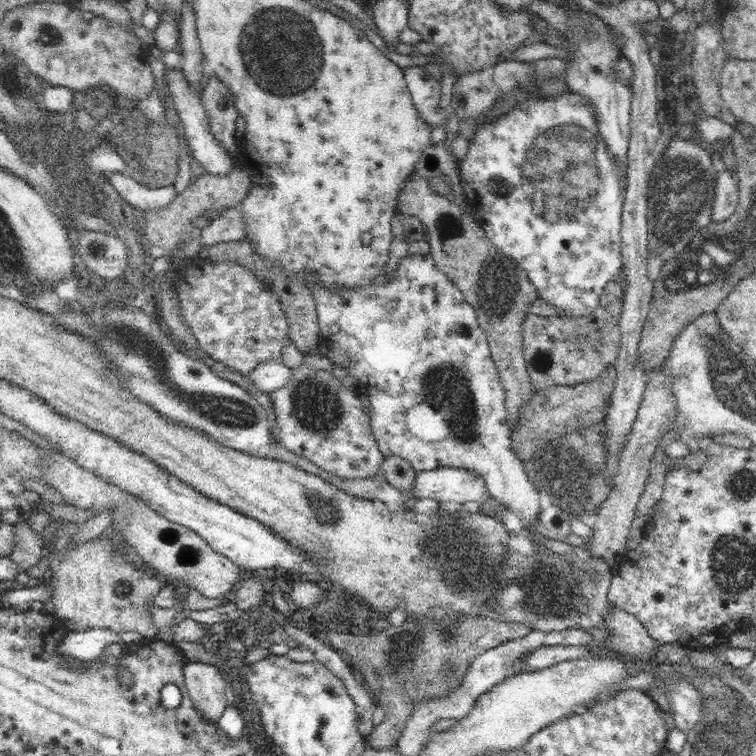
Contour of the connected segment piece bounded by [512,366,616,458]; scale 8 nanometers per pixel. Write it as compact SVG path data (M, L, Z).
M612 366L610 370L604 372L604 378L596 378L592 382L580 384L580 386L550 386L544 388L544 392L534 392L532 400L522 408L522 420L520 428L512 432L512 448L514 452L522 458L534 456L536 450L544 450L546 444L558 442L566 436L582 434L590 426L598 424L606 408L610 406L612 392L614 392L614 378L616 378L616 368Z

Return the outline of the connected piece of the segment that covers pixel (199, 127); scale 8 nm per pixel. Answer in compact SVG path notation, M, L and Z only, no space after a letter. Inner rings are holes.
M166 68L166 86L168 86L168 92L170 92L170 96L172 96L172 102L174 102L174 106L176 106L176 112L178 112L178 116L180 116L180 120L182 120L182 130L184 130L186 140L188 140L188 144L190 144L192 158L198 160L198 162L204 166L204 170L206 170L208 174L230 176L230 174L232 174L232 168L234 168L232 154L230 154L226 148L222 148L220 140L216 140L216 138L212 136L210 124L208 124L208 114L206 114L206 108L204 108L204 104L202 104L202 94L198 94L198 92L194 92L194 90L190 88L192 84L188 82L188 78L186 78L186 74L184 74L182 68L174 68L174 70Z

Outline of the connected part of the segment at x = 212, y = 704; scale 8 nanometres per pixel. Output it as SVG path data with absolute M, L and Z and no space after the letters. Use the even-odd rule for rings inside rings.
M188 662L184 668L184 682L196 712L208 722L218 724L226 712L226 684L218 672L218 666L202 666Z

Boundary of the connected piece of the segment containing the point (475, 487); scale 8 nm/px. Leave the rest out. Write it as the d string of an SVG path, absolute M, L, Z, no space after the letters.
M452 466L418 472L414 494L420 500L422 498L432 498L436 502L456 500L462 506L466 502L484 504L490 498L484 476L480 476L476 470L452 468Z

